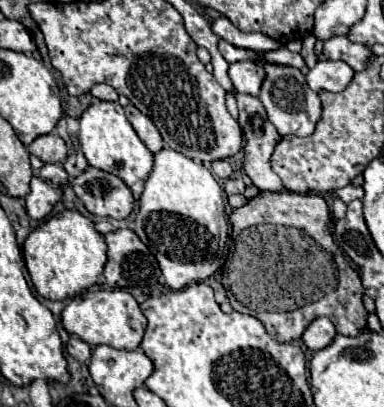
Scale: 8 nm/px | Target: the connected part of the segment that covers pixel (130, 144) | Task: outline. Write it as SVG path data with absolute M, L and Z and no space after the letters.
M93 99L91 107L87 107L87 111L81 115L79 125L81 125L79 145L81 145L81 151L83 151L83 155L91 167L113 173L115 177L123 179L123 183L127 187L145 179L151 173L153 153L137 137L137 133L133 131L131 123L127 121L127 117L123 113L123 107L117 101L107 103L107 101Z

